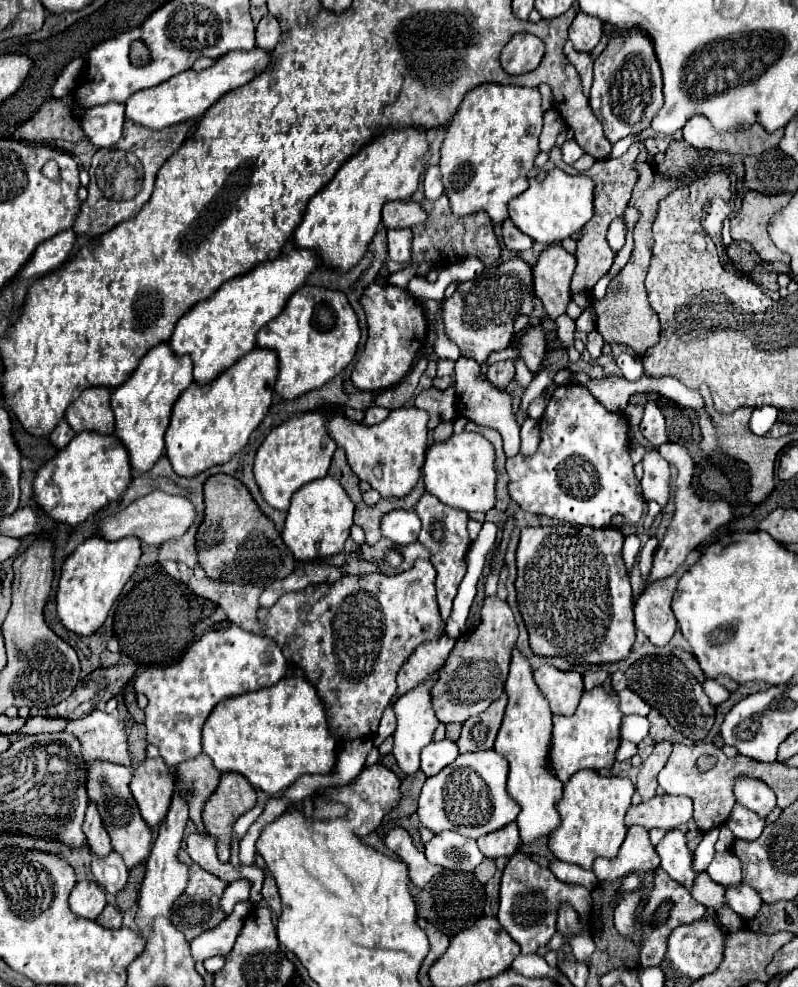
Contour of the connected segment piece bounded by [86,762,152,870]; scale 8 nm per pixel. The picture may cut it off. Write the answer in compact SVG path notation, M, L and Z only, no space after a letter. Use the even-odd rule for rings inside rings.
M88 762L88 782L86 782L88 796L92 802L100 806L106 832L110 834L110 840L112 840L112 848L122 854L128 870L142 864L152 850L152 832L144 824L138 812L138 806L130 794L130 788L128 788L130 778L132 778L132 768L110 764L110 762ZM104 798L110 798L106 810L104 810Z

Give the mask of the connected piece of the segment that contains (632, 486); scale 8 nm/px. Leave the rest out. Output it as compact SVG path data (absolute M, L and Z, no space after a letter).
M580 384L560 386L540 418L540 446L538 452L524 460L520 454L506 460L508 492L510 498L526 512L538 516L550 516L572 524L584 524L592 528L606 528L614 514L624 514L628 524L636 524L644 510L644 498L640 482L634 478L632 460L628 454L628 420L624 414L608 412L590 392Z

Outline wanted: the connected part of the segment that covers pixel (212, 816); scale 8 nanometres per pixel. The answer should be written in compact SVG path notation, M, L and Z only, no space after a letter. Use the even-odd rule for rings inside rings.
M222 774L218 792L206 802L202 814L204 828L208 834L218 838L220 862L230 862L230 842L234 838L234 822L248 810L254 808L254 788L242 774Z

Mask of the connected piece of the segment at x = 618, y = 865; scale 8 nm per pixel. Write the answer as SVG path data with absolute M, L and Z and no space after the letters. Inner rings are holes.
M630 826L626 840L614 860L596 858L592 872L598 880L618 880L628 874L648 872L660 866L660 858L648 840L648 830L642 826Z

